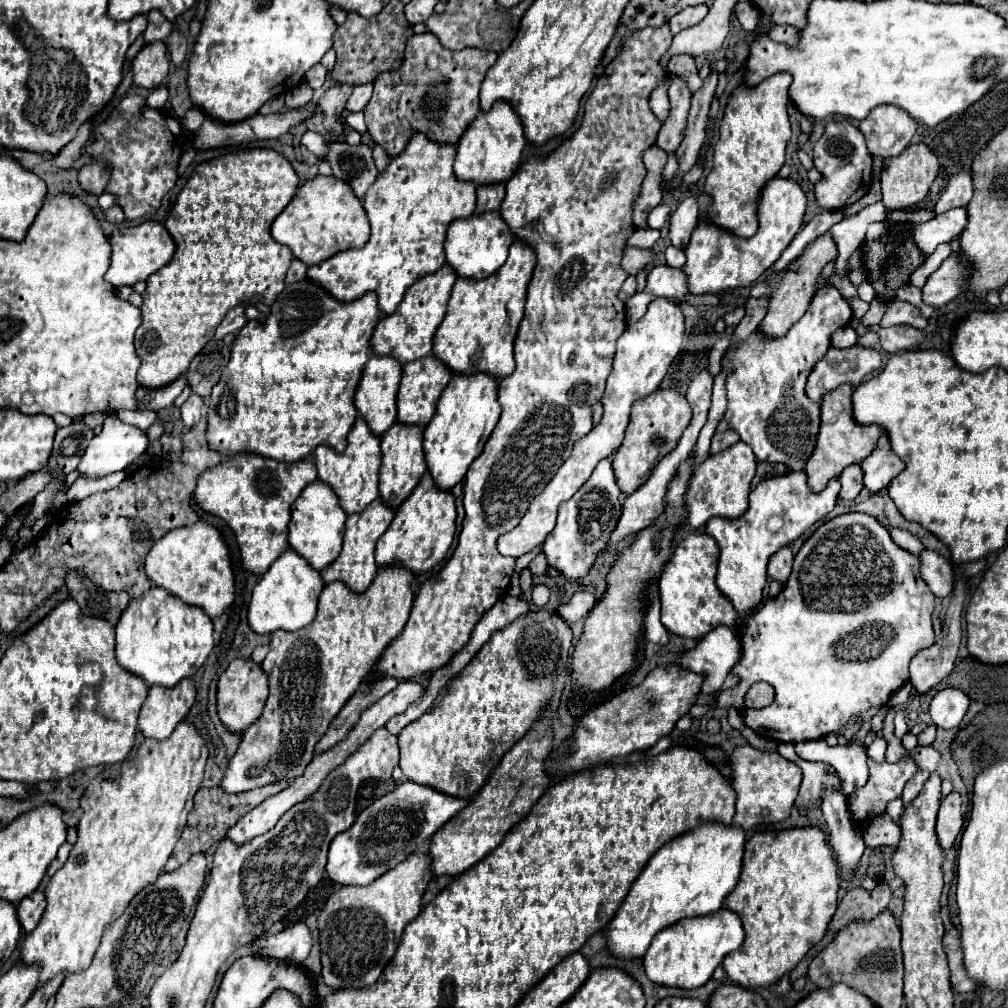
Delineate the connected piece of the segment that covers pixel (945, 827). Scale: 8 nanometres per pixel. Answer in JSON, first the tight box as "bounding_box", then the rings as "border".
{"bounding_box":[936,791,964,851],"border":[[[952,791],[942,801],[940,811],[938,811],[938,823],[936,823],[938,841],[944,851],[948,851],[954,845],[958,833],[962,831],[962,825],[964,825],[964,817],[960,811],[960,793]]]}

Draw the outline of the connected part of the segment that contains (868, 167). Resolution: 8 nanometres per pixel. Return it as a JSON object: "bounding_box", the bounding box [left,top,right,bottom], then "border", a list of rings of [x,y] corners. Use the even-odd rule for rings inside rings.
{"bounding_box":[814,119,872,211],"border":[[[848,119],[830,121],[826,125],[824,135],[814,147],[814,167],[820,171],[822,179],[814,185],[816,203],[822,209],[834,211],[844,209],[866,195],[870,187],[870,173],[872,173],[872,155],[866,149],[866,139],[858,127],[854,127]],[[858,191],[858,197],[852,197]]]}

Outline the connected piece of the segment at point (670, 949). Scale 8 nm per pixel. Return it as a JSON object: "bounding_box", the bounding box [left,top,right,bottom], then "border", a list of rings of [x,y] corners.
{"bounding_box":[644,907,744,989],"border":[[[726,907],[712,917],[692,917],[692,921],[680,921],[680,925],[672,925],[672,929],[664,929],[656,941],[652,941],[652,949],[648,949],[648,957],[644,957],[646,977],[652,983],[680,989],[696,989],[702,987],[714,973],[714,969],[722,963],[722,959],[738,949],[744,941],[744,929],[740,917]]]}

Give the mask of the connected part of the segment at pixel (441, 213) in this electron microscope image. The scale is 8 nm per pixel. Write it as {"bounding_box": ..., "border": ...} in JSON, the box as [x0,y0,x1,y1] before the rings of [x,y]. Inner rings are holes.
{"bounding_box":[306,133,476,315],"border":[[[416,133],[406,149],[390,161],[388,169],[378,175],[376,183],[368,189],[364,197],[364,209],[372,227],[370,241],[360,249],[342,251],[334,257],[330,257],[324,263],[318,263],[306,271],[306,277],[314,283],[318,283],[324,291],[328,291],[338,301],[354,301],[360,295],[374,291],[378,295],[378,309],[382,315],[390,315],[396,311],[400,301],[404,299],[404,293],[410,285],[414,285],[418,279],[436,273],[440,265],[444,265],[444,237],[446,229],[456,219],[472,217],[476,207],[476,185],[458,181],[452,165],[454,165],[454,145],[440,145],[434,141],[428,141],[422,133]]]}

